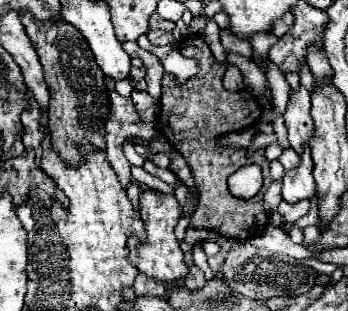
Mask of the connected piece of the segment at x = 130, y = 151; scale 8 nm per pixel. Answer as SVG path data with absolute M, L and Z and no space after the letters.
M123 142L123 152L133 166L142 167L145 160L133 148L131 143Z

